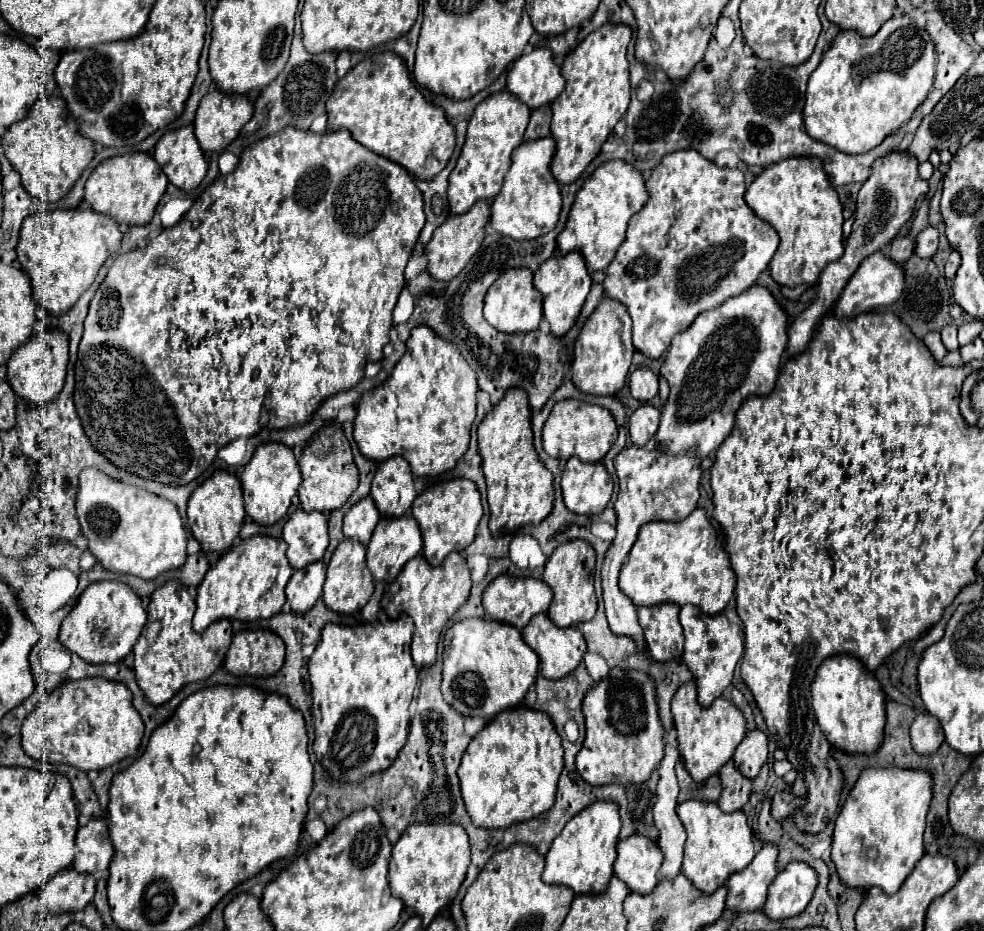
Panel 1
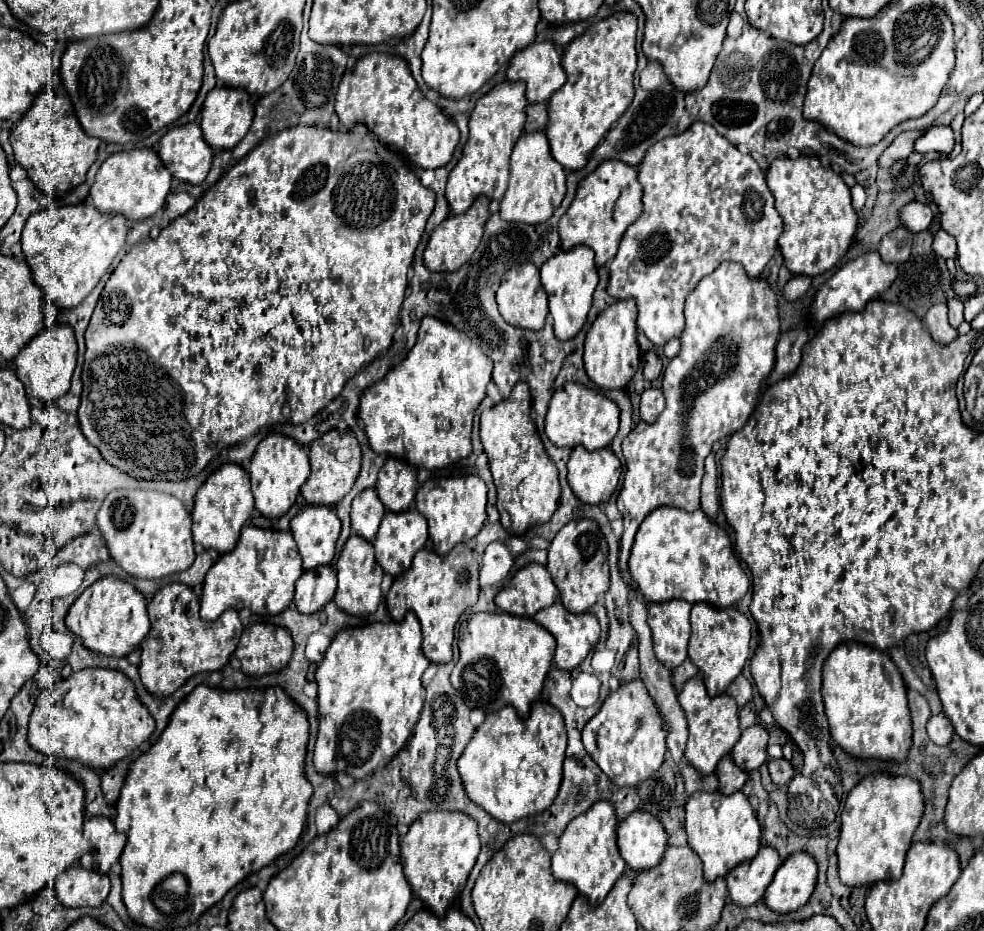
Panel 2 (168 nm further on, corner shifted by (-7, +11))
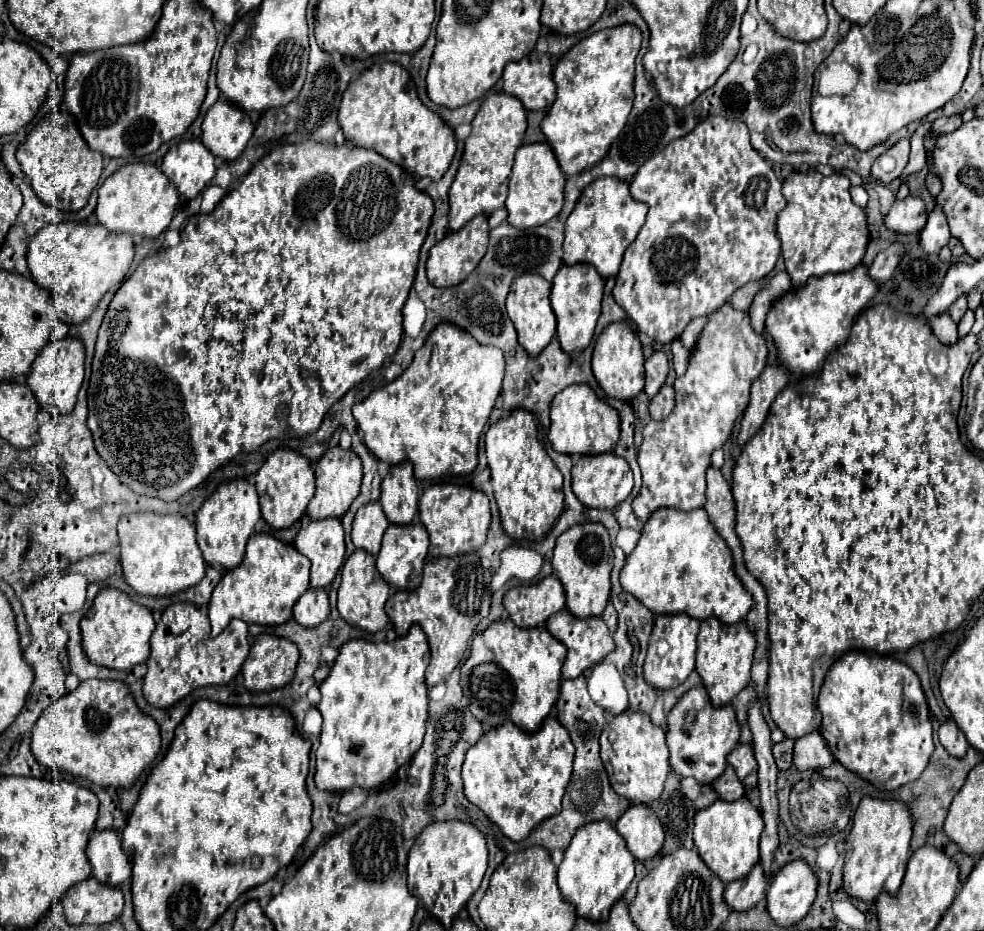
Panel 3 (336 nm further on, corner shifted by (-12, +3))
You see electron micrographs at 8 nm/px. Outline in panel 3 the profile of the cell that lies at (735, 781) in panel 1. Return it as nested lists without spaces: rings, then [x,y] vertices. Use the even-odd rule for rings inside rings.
[[[726,765],[724,775],[720,775],[720,779],[712,783],[712,787],[718,791],[720,799],[724,799],[724,801],[736,801],[744,795],[744,785],[736,777],[736,771],[732,765]]]

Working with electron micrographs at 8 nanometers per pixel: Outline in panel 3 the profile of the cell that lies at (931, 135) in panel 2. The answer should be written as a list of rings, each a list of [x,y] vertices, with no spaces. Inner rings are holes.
[[[922,123],[916,133],[910,137],[910,143],[912,143],[912,151],[910,151],[910,161],[908,161],[908,167],[904,169],[904,175],[912,175],[912,171],[918,171],[926,165],[926,147],[924,147],[924,137],[930,133],[932,129],[932,123]]]

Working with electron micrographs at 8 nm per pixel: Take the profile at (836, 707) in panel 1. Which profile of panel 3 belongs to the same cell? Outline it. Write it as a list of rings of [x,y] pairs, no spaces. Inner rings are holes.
[[[870,651],[844,653],[826,673],[818,699],[818,709],[822,713],[820,735],[826,739],[826,745],[830,747],[834,759],[878,789],[890,791],[910,783],[912,779],[918,779],[920,771],[924,771],[934,751],[930,709],[920,687],[920,679],[908,665],[890,657]]]

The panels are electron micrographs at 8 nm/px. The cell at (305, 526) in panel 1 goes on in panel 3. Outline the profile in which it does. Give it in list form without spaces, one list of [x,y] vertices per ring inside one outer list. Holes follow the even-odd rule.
[[[340,519],[308,521],[296,535],[294,547],[312,563],[310,585],[330,587],[346,553],[344,529]]]

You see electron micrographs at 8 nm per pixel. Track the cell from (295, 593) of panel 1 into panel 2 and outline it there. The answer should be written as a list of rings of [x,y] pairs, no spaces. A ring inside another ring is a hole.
[[[319,567],[315,571],[305,571],[295,583],[295,607],[299,613],[311,615],[323,609],[335,595],[337,577],[333,567]]]

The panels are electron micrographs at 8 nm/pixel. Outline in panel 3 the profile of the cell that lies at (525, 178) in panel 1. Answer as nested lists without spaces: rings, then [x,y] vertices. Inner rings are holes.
[[[548,143],[522,145],[516,151],[514,169],[510,177],[510,193],[506,199],[508,223],[516,229],[532,229],[554,219],[564,205],[564,185],[566,175],[562,173],[556,155]]]

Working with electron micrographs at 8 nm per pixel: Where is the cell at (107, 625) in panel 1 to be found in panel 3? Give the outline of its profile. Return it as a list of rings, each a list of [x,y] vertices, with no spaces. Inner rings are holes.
[[[100,589],[92,607],[80,621],[82,631],[82,647],[88,659],[96,665],[130,671],[134,665],[144,663],[150,655],[150,635],[154,633],[156,623],[152,619],[152,611],[148,607],[138,605],[120,589]]]

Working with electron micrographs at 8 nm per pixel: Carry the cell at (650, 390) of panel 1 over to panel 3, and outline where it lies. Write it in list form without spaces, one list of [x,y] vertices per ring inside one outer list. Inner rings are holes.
[[[656,351],[656,353],[652,353],[646,359],[644,367],[646,367],[646,387],[644,387],[644,393],[648,397],[654,397],[660,391],[660,387],[664,385],[664,381],[666,381],[666,375],[668,375],[668,369],[670,369],[668,367],[668,359],[666,359],[666,355],[662,351]]]

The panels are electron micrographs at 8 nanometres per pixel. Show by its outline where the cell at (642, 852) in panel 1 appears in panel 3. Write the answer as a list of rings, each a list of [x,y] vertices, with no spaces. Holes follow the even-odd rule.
[[[632,805],[616,823],[616,831],[624,837],[628,851],[636,861],[654,859],[664,845],[664,829],[650,807]]]

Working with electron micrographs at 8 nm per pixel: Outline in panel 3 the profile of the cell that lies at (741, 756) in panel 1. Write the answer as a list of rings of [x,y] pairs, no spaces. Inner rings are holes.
[[[740,743],[728,755],[728,763],[736,769],[736,775],[744,783],[744,787],[758,785],[758,763],[754,757],[754,749],[750,743]]]

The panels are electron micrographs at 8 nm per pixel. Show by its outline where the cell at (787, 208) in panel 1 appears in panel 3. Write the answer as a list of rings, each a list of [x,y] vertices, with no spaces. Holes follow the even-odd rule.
[[[794,171],[784,177],[782,195],[788,201],[788,207],[778,215],[776,231],[782,241],[782,255],[786,261],[786,271],[794,287],[804,285],[810,277],[824,277],[828,273],[846,273],[862,263],[866,245],[868,245],[868,227],[866,211],[858,207],[850,197],[850,181],[846,175],[832,173],[822,175],[820,171]]]

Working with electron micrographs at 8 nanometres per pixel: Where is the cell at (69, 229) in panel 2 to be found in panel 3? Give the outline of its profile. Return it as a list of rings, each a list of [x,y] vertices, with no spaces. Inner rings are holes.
[[[72,221],[42,227],[28,243],[28,267],[32,279],[46,287],[56,303],[60,321],[78,325],[90,317],[102,295],[118,285],[134,257],[134,241],[128,233],[112,233],[100,223]]]

